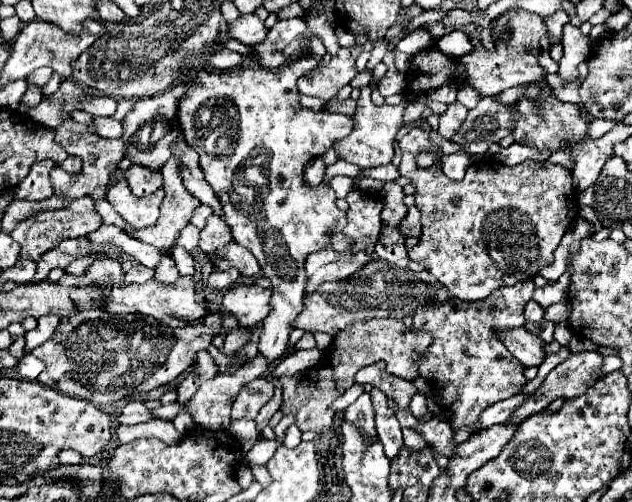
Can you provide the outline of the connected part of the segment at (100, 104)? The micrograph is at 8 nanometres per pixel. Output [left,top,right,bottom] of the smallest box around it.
[72,96,118,116]

